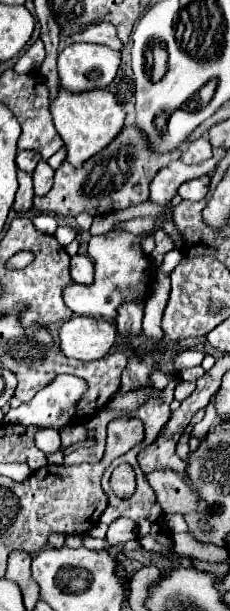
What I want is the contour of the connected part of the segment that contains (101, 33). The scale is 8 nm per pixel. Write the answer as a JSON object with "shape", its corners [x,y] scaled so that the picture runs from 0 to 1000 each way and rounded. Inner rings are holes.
{"shape":[[[435,36],[435,39],[409,39],[339,56],[313,59],[322,69],[409,69],[409,72],[452,72],[504,85],[530,85],[539,72],[522,69],[513,56],[504,56],[504,46],[470,36]]]}

